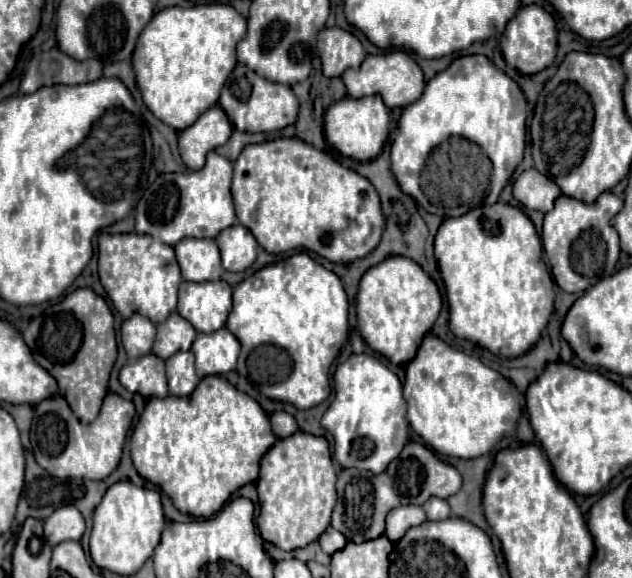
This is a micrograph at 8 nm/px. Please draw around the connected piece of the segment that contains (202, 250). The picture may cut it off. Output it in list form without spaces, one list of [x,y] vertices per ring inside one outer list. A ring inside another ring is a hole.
[[[183,238],[179,242],[177,262],[181,266],[183,280],[187,282],[219,280],[219,276],[223,274],[223,266],[219,262],[219,250],[215,246],[215,240]]]

